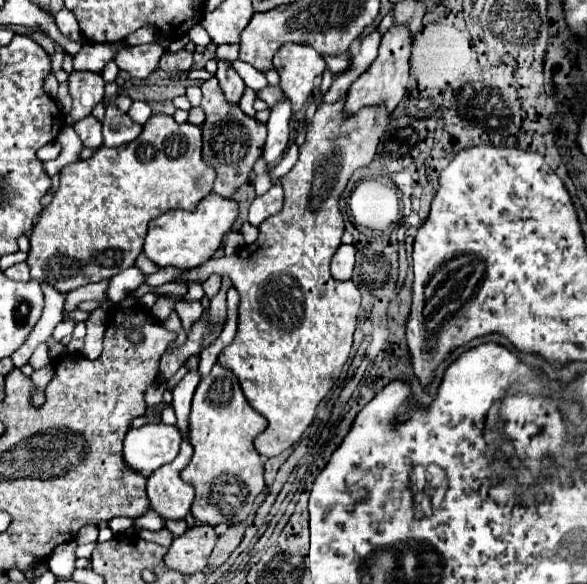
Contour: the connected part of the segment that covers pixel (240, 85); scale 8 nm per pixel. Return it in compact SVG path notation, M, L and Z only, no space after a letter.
M217 62L219 64L219 70L217 70L217 80L219 80L219 86L221 90L225 92L225 98L231 102L231 104L239 104L243 92L245 92L245 82L241 80L241 76L231 68L229 62Z

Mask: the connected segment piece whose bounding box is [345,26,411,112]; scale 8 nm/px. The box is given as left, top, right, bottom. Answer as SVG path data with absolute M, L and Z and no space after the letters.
M391 26L381 40L379 56L375 62L351 84L347 92L345 110L357 112L363 106L371 104L385 104L389 110L395 110L399 100L407 92L407 80L409 80L409 56L411 56L411 32L405 26Z

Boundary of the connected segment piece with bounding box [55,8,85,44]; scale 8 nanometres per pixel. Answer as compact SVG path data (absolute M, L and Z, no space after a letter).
M63 8L61 12L55 14L55 22L59 26L59 32L65 38L69 38L73 42L81 42L81 44L85 42L85 38L81 36L81 30L79 30L79 24L77 24L77 18L73 16L73 12L69 12L67 8Z

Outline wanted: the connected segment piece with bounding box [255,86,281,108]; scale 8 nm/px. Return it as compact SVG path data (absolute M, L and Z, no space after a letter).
M267 86L267 88L263 88L263 90L257 90L255 94L257 94L257 98L265 100L265 102L267 102L267 106L271 108L271 106L277 102L277 98L281 96L281 90L279 90L279 88L275 88L275 86Z

